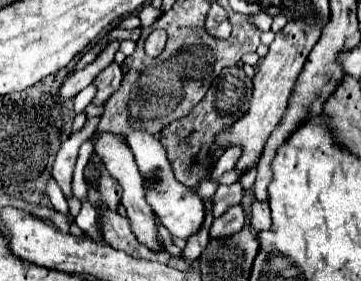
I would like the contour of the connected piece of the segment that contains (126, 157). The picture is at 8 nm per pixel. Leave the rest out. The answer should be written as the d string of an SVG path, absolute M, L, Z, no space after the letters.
M97 132L93 138L93 144L95 144L95 152L107 166L109 176L121 186L121 204L127 208L127 216L131 220L131 228L133 228L137 240L151 250L161 250L161 246L157 244L157 226L153 220L153 210L145 200L143 178L139 178L139 170L135 166L135 158L133 158L129 144L125 142L125 138L121 134L113 134L113 132Z

